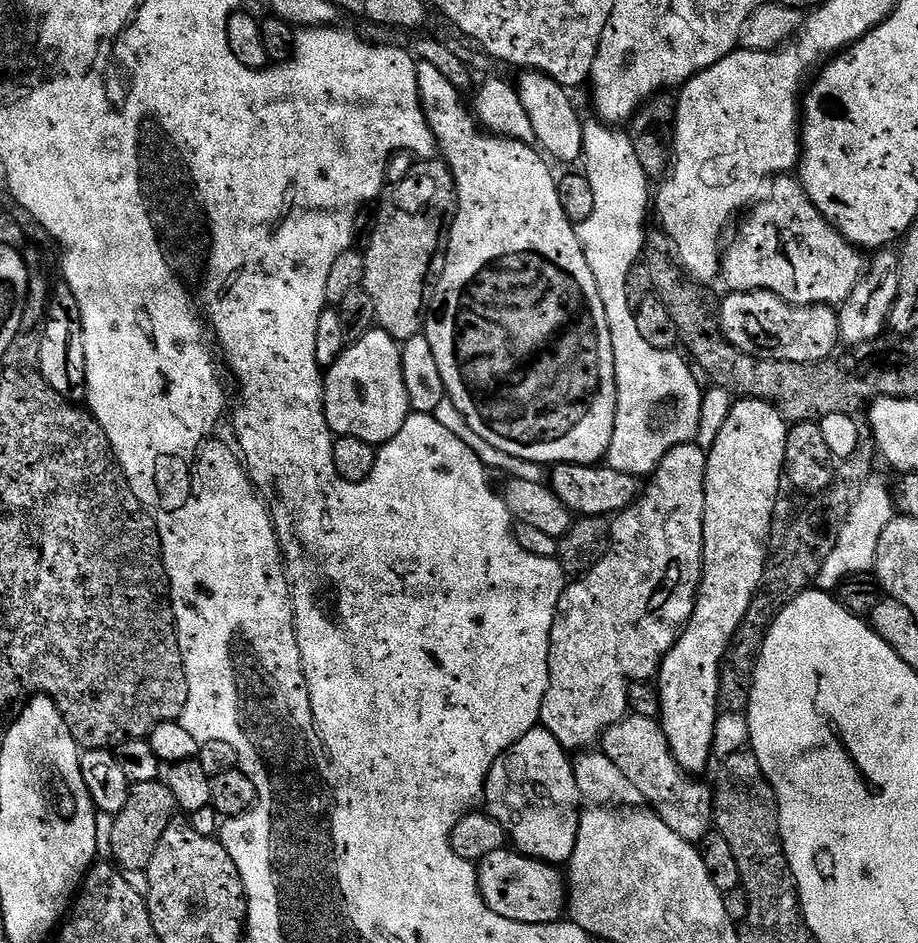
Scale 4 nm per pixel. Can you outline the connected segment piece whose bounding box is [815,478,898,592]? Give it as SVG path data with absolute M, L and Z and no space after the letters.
M873 478L863 487L861 497L857 498L851 507L850 516L842 526L842 533L838 536L838 543L830 556L823 563L822 570L816 576L815 587L819 591L835 591L841 581L855 575L865 575L876 565L878 554L878 538L882 538L882 530L890 526L890 522L897 515L898 509L894 503L894 492L884 480Z

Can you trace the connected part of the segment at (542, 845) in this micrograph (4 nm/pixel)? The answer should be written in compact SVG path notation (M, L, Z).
M542 726L530 729L522 738L518 738L518 742L514 742L514 746L510 746L499 756L486 778L483 803L488 815L503 826L515 851L535 860L543 860L545 864L567 865L574 854L582 805L573 757L569 749L562 747L558 738L550 734L550 730Z

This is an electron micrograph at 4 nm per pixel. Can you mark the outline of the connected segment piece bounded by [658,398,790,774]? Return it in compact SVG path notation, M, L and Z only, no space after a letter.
M737 399L730 410L730 418L726 418L726 426L722 426L714 446L707 452L708 465L706 466L706 510L704 511L704 573L700 579L700 589L696 595L696 605L692 617L684 625L683 632L674 642L674 646L660 663L658 673L658 687L660 690L660 726L664 729L670 750L678 762L678 766L689 774L704 774L708 763L714 760L712 747L714 746L714 726L716 717L721 711L720 706L720 665L724 662L724 655L732 644L738 626L742 626L742 618L746 618L746 610L750 610L750 602L756 597L760 583L764 581L764 570L770 563L770 548L768 552L768 539L772 536L772 515L776 512L776 499L780 496L780 480L785 479L784 459L786 458L786 438L788 437L789 421L785 420L781 412L772 404L764 400Z

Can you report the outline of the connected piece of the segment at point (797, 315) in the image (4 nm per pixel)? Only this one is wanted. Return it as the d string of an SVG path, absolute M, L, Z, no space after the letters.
M729 291L727 295L718 304L720 330L739 352L750 354L759 360L813 364L829 359L837 351L840 344L840 317L835 307L826 304L791 304L772 292Z

